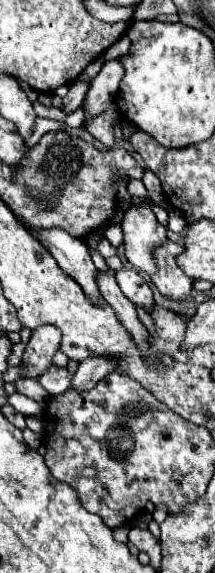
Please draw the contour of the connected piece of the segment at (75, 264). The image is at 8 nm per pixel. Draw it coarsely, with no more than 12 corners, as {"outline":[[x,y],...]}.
{"outline":[[43,230],[51,252],[93,304],[101,304],[97,268],[83,240],[65,230]]}

